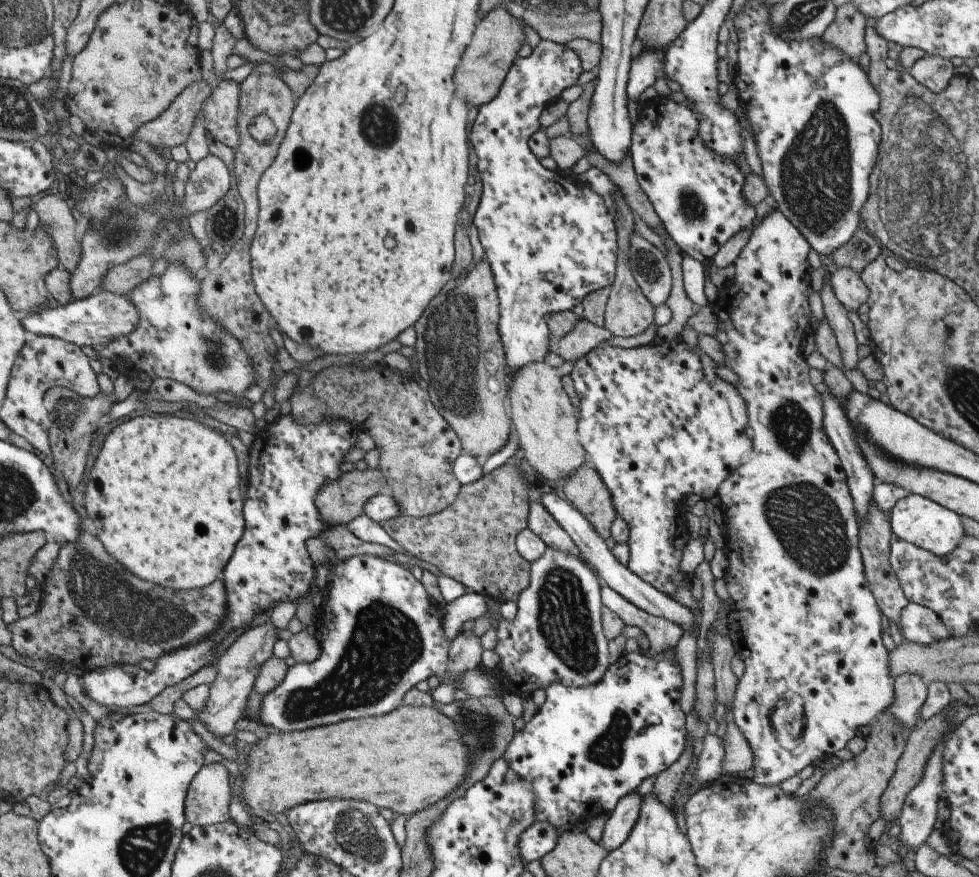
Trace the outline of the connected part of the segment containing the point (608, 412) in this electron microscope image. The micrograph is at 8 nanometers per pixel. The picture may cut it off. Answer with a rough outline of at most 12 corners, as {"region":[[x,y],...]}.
{"region":[[681,337],[571,371],[628,568],[687,586],[685,497],[749,459],[748,408]]}

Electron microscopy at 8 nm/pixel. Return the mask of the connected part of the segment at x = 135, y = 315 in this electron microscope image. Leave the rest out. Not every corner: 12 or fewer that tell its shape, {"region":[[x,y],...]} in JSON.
{"region":[[101,290],[24,316],[24,330],[81,347],[136,330],[127,295]]}

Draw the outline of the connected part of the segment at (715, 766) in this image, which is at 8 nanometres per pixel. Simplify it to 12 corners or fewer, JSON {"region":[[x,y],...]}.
{"region":[[708,733],[694,780],[704,787],[720,778],[724,738]]}

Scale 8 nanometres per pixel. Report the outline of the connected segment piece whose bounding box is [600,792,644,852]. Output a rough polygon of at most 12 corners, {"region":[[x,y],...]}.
{"region":[[630,792],[610,810],[602,838],[620,848],[640,816],[644,796]]}

